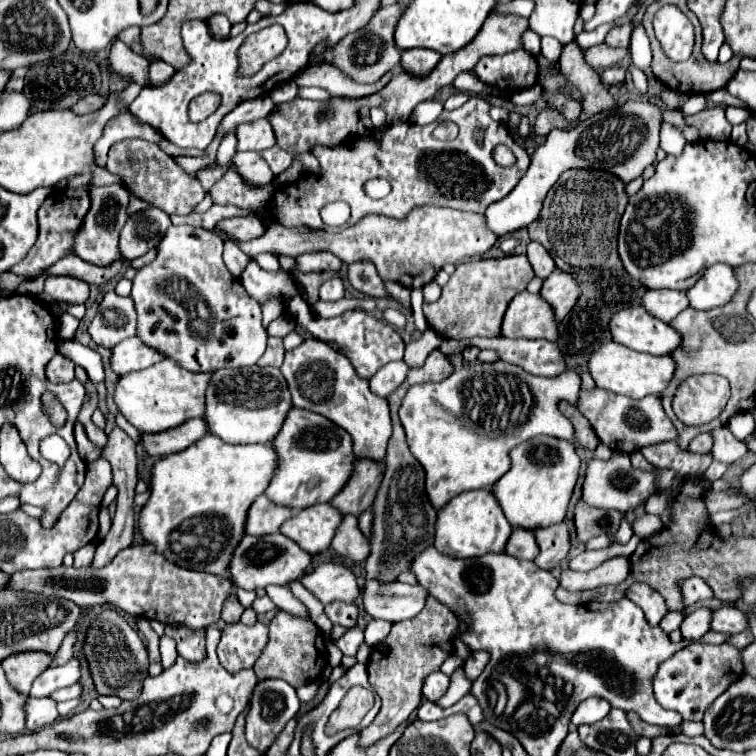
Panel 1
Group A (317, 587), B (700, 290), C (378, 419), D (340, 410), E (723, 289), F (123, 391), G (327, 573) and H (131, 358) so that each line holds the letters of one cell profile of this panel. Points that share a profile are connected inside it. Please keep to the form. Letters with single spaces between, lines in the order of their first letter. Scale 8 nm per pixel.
A G
B E
C D
F
H

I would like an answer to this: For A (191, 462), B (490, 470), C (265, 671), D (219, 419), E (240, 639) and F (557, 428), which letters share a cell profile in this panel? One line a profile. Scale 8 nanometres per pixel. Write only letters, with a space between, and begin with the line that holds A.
A
B F
C
D
E

